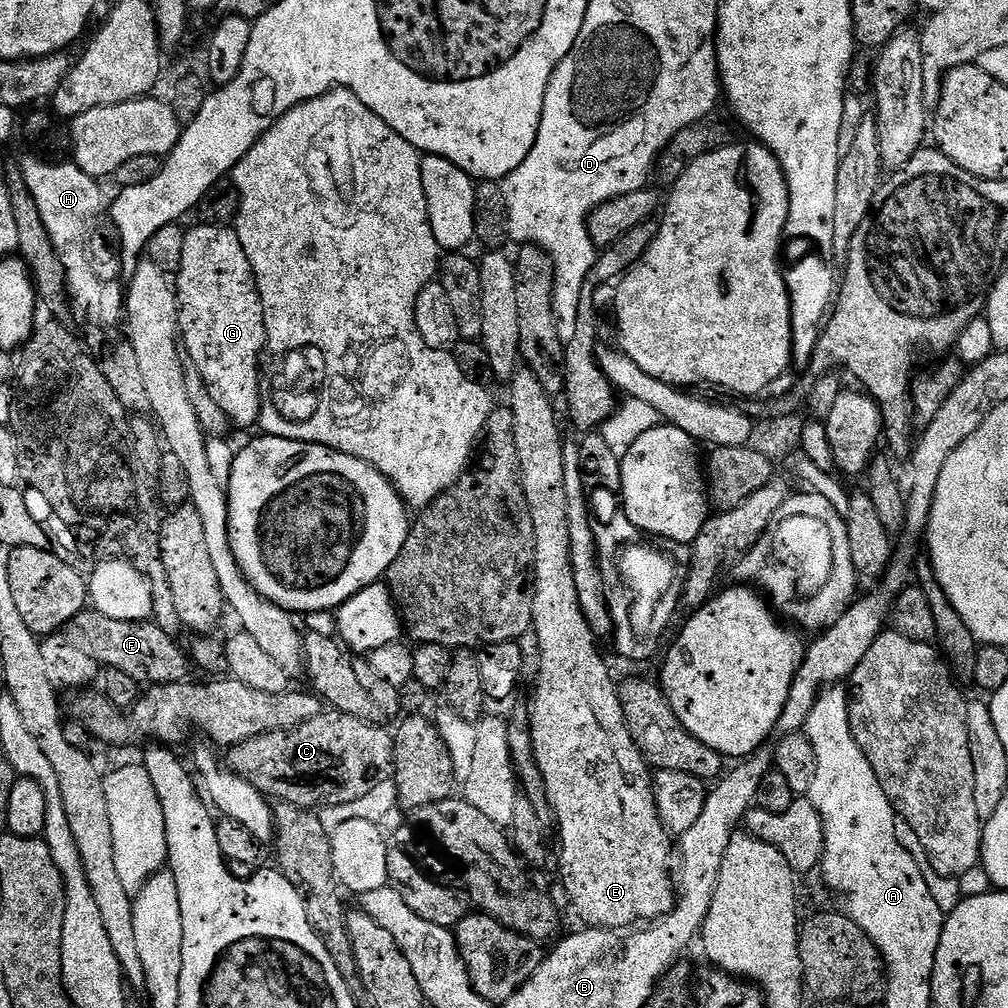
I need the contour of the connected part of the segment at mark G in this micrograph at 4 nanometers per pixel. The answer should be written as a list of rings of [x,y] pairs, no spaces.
[[[197,223],[197,228],[188,228],[184,234],[184,245],[182,246],[182,266],[174,276],[174,287],[176,289],[176,303],[180,305],[180,338],[183,351],[194,358],[194,366],[202,370],[202,378],[206,382],[206,390],[210,390],[210,398],[218,402],[222,414],[226,414],[229,425],[240,428],[248,428],[257,423],[260,418],[260,405],[262,403],[262,364],[260,368],[260,355],[265,355],[268,335],[264,325],[264,311],[262,310],[262,298],[258,294],[256,276],[252,273],[250,258],[246,258],[246,250],[242,250],[242,242],[237,238],[235,231],[228,226],[217,226],[215,224]]]

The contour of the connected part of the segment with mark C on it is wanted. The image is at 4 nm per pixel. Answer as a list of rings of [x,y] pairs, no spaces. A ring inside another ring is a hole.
[[[324,710],[318,718],[302,722],[302,726],[258,734],[258,738],[235,744],[227,749],[226,767],[229,772],[250,782],[250,786],[257,788],[263,796],[282,804],[292,804],[295,808],[323,810],[358,802],[358,798],[366,798],[366,794],[370,794],[374,786],[391,780],[394,776],[394,736],[391,731],[388,733],[386,729],[379,728],[380,726],[379,723],[359,720],[350,714]]]

